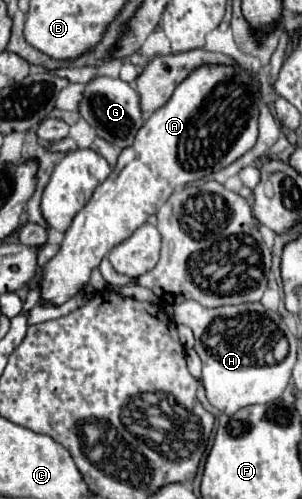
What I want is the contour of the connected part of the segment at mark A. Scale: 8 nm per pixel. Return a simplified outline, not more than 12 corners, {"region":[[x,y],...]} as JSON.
{"region":[[201,65],[75,215],[41,299],[77,295],[177,185],[257,141],[259,83]]}

